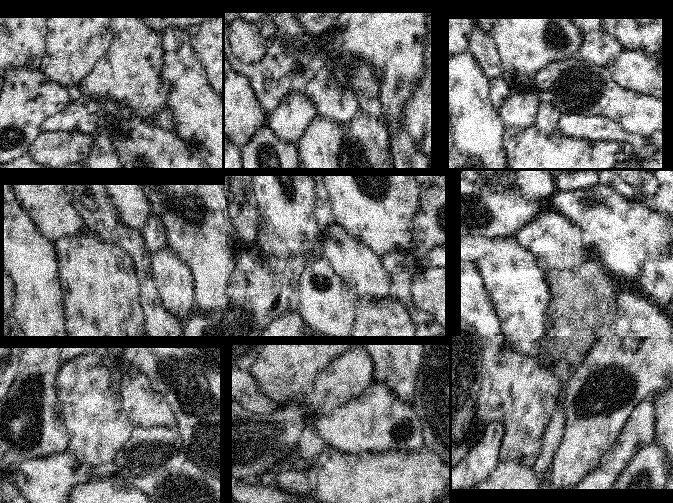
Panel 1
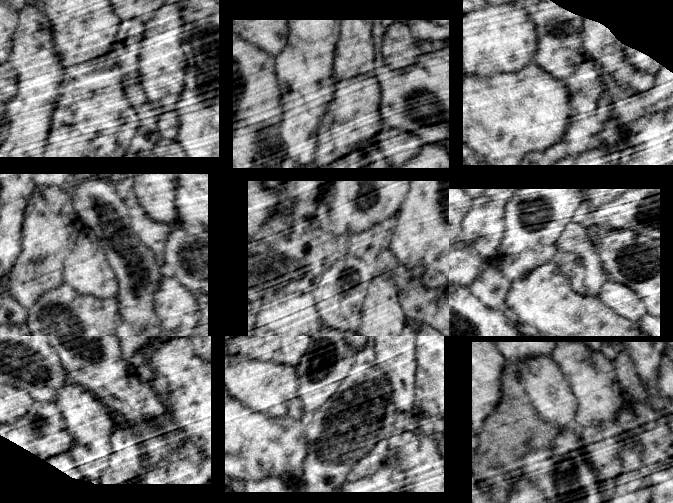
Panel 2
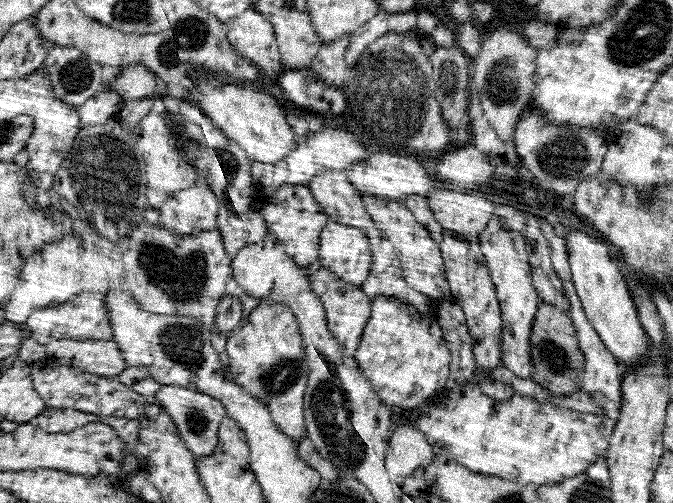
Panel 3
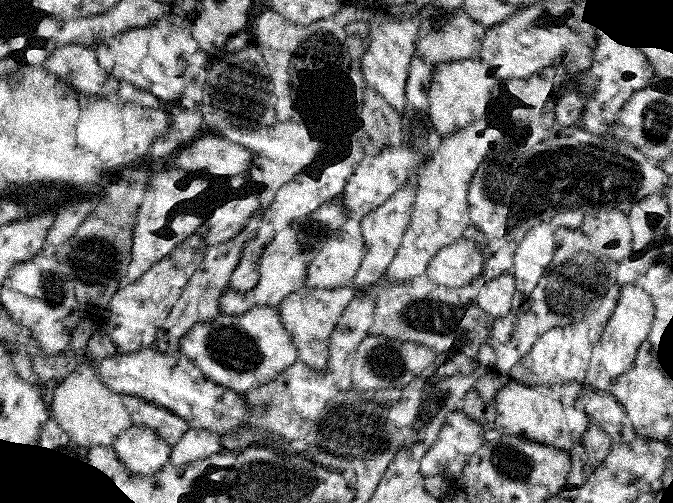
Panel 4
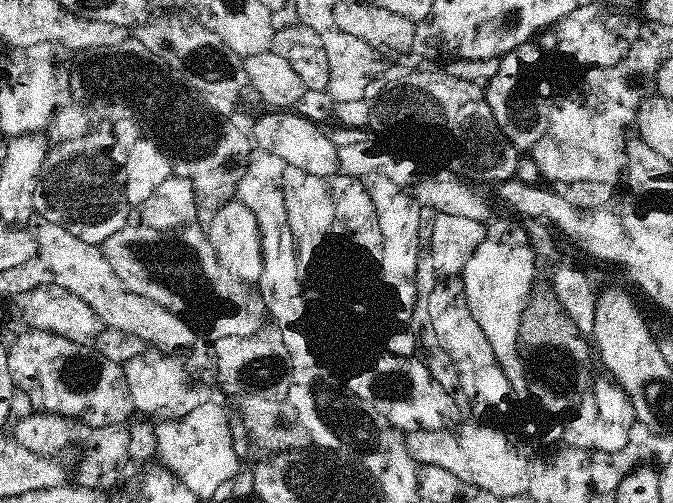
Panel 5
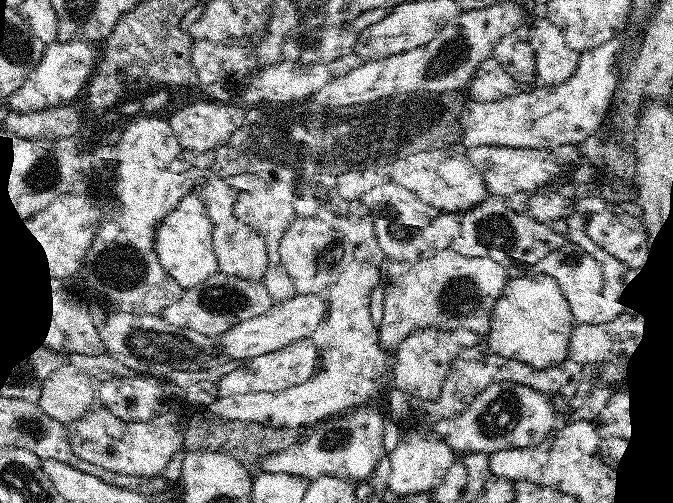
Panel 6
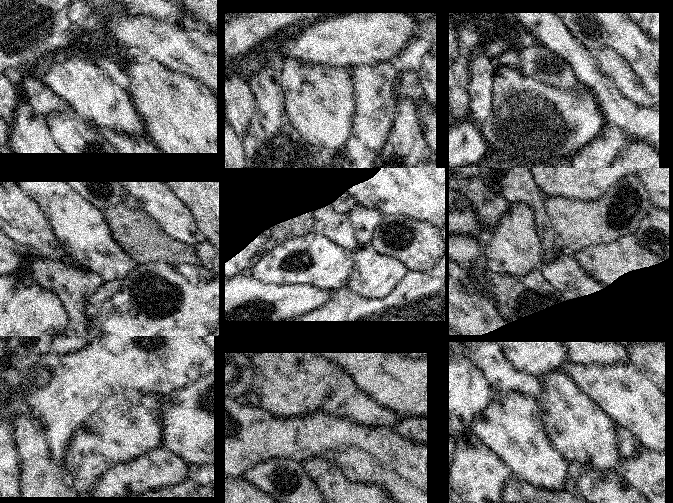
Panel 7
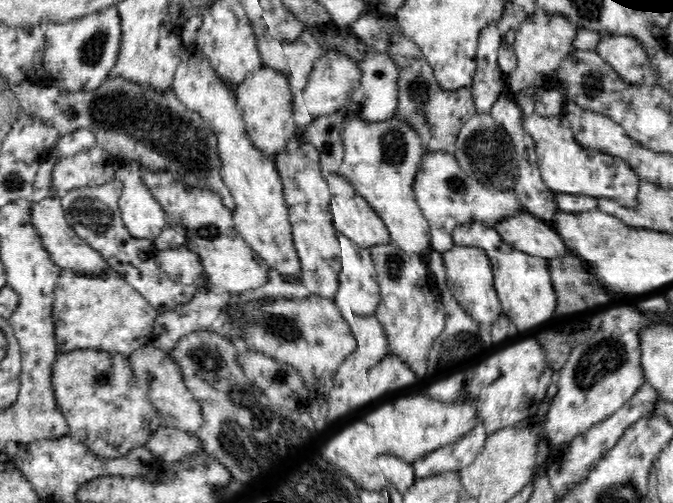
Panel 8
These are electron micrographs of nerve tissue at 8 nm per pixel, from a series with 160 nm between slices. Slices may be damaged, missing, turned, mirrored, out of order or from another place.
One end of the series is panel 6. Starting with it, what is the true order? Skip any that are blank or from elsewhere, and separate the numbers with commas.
6, 2, 1, 8, 4, 5, 3, 7

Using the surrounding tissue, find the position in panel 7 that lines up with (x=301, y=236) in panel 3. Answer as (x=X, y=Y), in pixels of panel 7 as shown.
(x=527, y=445)

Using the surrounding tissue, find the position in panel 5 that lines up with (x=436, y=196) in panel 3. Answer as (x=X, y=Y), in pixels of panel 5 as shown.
(x=447, y=203)

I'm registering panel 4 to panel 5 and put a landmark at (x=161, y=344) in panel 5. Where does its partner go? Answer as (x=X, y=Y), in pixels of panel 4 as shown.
(x=460, y=408)

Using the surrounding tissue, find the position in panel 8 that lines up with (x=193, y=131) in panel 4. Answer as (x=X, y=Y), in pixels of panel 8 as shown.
(x=521, y=204)

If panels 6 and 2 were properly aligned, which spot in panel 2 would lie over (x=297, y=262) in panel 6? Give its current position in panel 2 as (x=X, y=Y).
(x=339, y=322)

